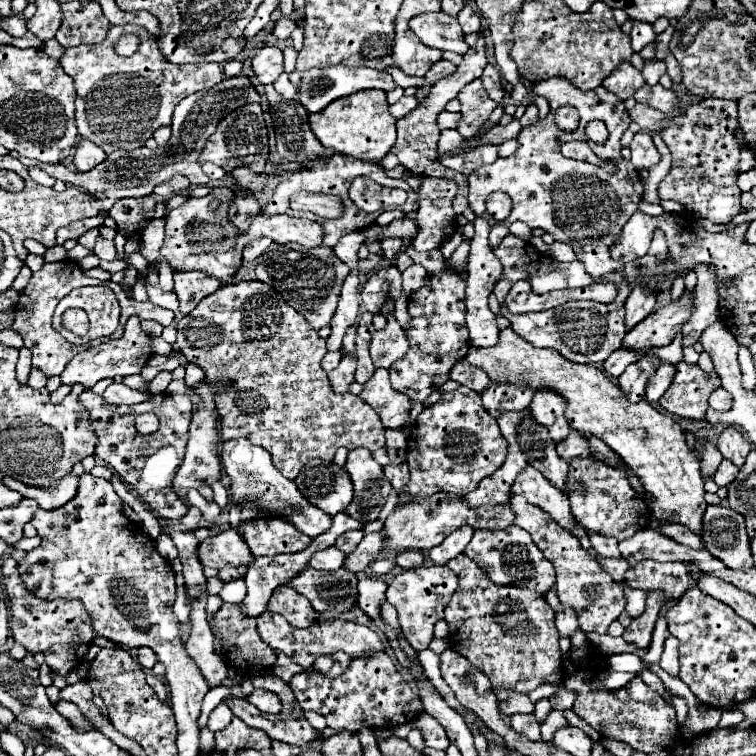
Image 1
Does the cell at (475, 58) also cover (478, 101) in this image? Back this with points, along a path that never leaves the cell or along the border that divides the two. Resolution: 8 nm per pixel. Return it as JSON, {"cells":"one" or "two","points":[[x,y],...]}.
{"cells":"two","points":[[456,98],[457,94],[460,94],[460,91],[464,89],[465,86],[468,86],[471,82],[473,82],[473,80],[480,79]]}

